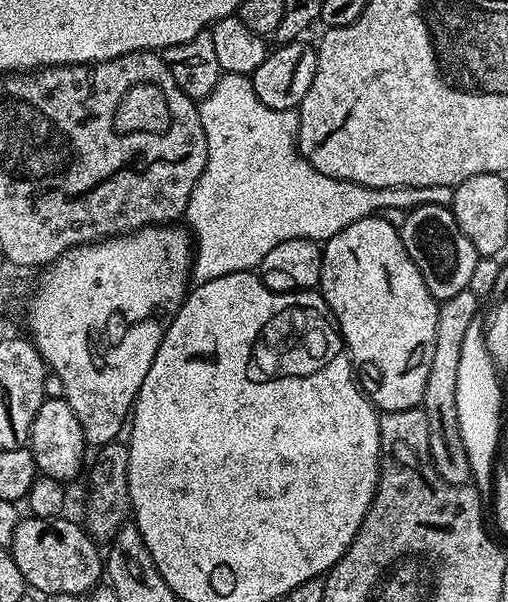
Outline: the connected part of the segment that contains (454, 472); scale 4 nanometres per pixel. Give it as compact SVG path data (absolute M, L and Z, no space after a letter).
M467 290L454 294L454 298L440 304L438 330L434 330L434 358L430 358L430 374L426 374L422 407L426 414L426 422L430 422L430 454L438 474L451 484L467 484L472 479L470 461L459 433L455 391L462 341L465 339L470 322L473 322L481 311L480 304L482 304L481 297Z

